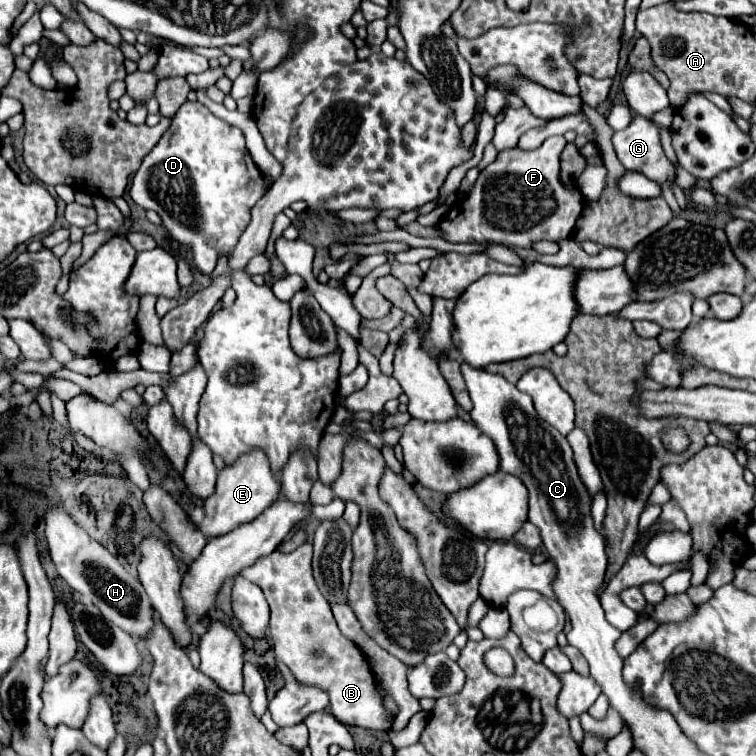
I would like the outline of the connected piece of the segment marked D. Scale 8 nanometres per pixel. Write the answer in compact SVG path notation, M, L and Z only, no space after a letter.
M186 100L172 116L160 142L144 158L130 186L132 200L156 210L164 228L184 246L192 246L194 264L210 274L218 250L230 254L250 222L250 208L264 196L264 178L244 144L244 134L216 118L200 102Z

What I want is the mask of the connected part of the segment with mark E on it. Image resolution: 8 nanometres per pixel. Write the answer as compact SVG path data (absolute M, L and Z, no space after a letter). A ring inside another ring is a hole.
M254 450L246 456L242 456L242 460L234 462L232 466L226 466L216 480L216 490L214 494L210 494L204 504L204 518L200 522L196 522L198 530L202 530L202 534L210 540L210 538L218 538L222 534L232 532L234 528L252 522L256 516L260 516L276 498L280 492L280 482L278 478L270 472L270 464L266 454L262 454L260 450Z

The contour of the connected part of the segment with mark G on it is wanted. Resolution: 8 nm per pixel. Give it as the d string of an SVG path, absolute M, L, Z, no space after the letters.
M636 116L634 122L630 122L630 126L626 130L614 132L612 144L614 144L614 150L616 150L618 160L624 164L626 170L634 170L634 172L644 174L646 178L650 178L652 182L656 182L660 188L666 182L670 186L674 186L674 182L676 182L676 166L666 158L664 148L660 144L660 136L656 134L652 120L646 120L642 116Z

